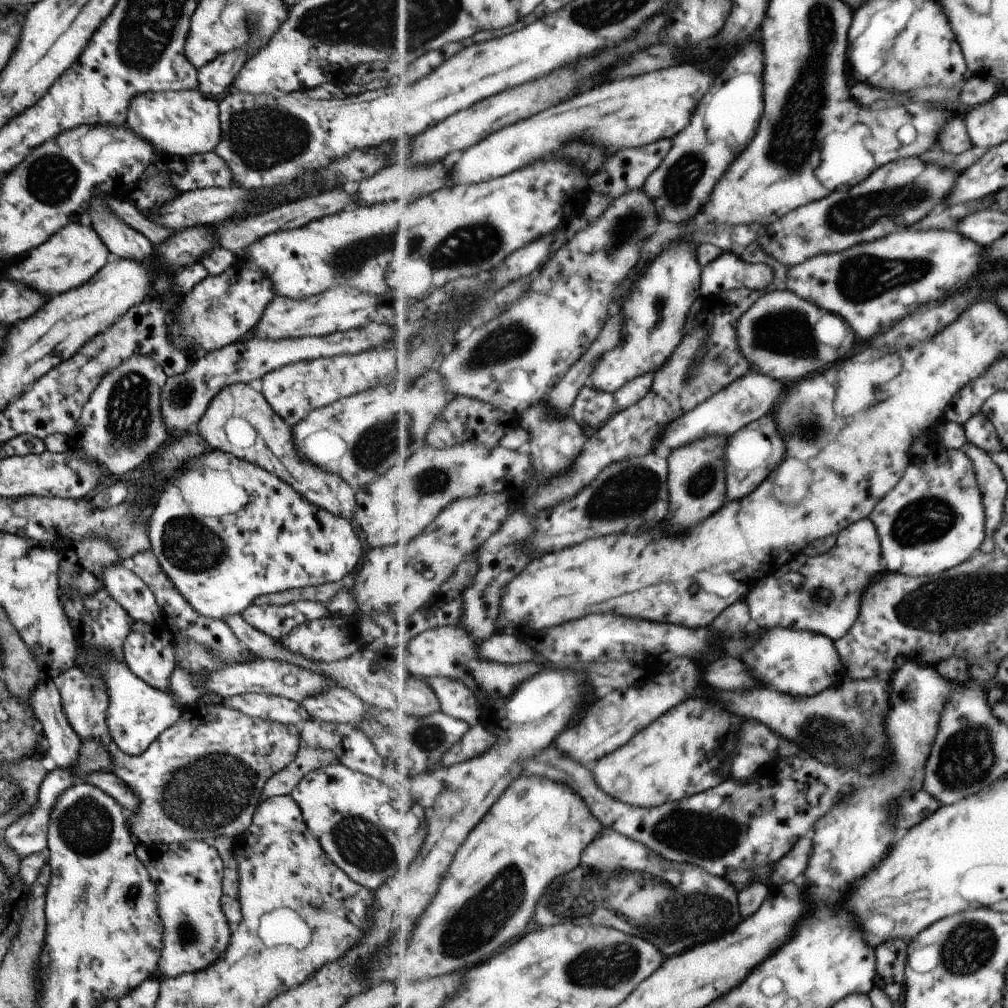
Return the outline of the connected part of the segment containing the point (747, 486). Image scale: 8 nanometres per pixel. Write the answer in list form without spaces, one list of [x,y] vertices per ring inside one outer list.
[[[772,413],[743,426],[733,436],[728,437],[729,444],[726,448],[726,475],[729,490],[728,500],[739,500],[747,495],[753,494],[764,483],[764,480],[771,475],[773,468],[777,468],[787,454],[785,438],[779,432]]]

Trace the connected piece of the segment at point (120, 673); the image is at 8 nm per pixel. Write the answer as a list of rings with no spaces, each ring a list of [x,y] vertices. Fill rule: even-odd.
[[[86,653],[88,659],[102,672],[105,680],[108,703],[105,710],[105,724],[109,736],[117,745],[117,748],[128,755],[136,755],[143,752],[161,732],[180,717],[178,706],[172,702],[164,692],[152,689],[127,668],[122,661],[117,663],[108,653],[98,653],[95,657],[92,653]]]

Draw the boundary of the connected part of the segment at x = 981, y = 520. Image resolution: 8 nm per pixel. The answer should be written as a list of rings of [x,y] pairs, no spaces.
[[[944,447],[938,451],[933,458],[909,465],[901,482],[877,504],[876,510],[869,516],[877,527],[882,544],[882,558],[891,573],[924,577],[945,572],[963,564],[981,550],[988,535],[984,492],[981,481],[975,476],[973,462],[962,449]]]

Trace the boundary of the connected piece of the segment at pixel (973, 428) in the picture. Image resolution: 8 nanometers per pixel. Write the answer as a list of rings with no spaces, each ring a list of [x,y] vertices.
[[[981,412],[972,416],[965,424],[966,437],[969,443],[981,448],[988,455],[1007,450],[999,438],[996,426]]]

